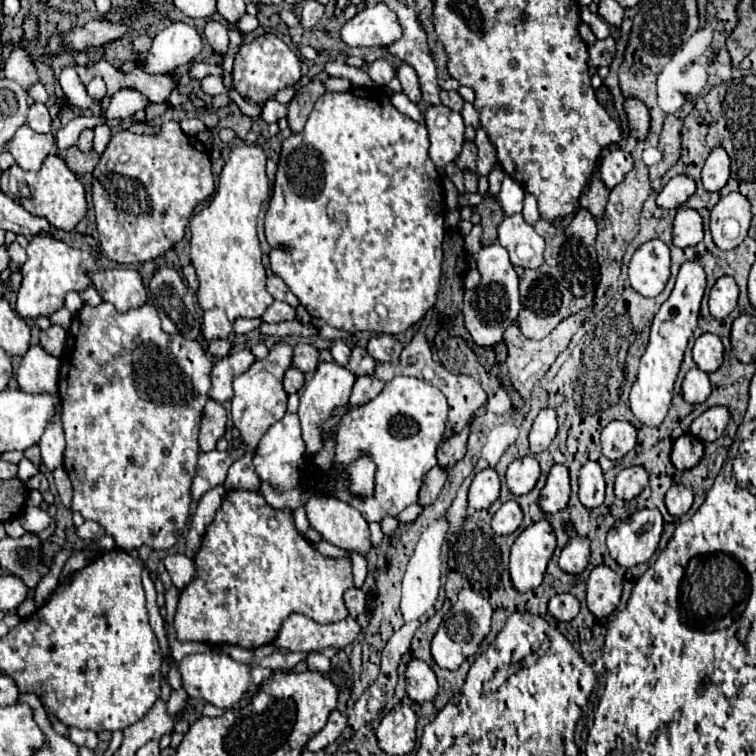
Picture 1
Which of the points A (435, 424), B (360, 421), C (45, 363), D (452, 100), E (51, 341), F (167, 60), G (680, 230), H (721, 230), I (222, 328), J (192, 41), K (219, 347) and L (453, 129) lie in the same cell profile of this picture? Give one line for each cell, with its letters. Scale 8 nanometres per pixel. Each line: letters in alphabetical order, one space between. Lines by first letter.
A B
C
D
E
F J
G
H
I
K
L

